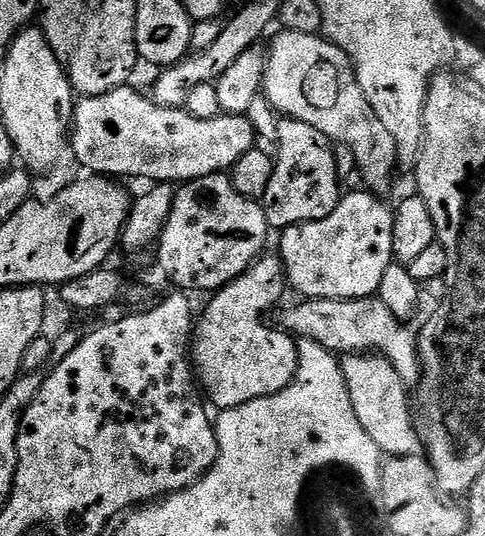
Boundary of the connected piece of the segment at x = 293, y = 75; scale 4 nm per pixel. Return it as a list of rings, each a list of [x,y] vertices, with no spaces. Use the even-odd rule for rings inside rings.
[[[279,31],[279,36],[268,44],[266,58],[266,73],[262,83],[264,100],[267,100],[276,111],[282,112],[283,117],[308,122],[308,126],[316,126],[320,134],[324,134],[335,145],[347,148],[354,155],[354,164],[362,175],[367,189],[374,195],[389,197],[390,187],[394,184],[394,163],[398,160],[398,144],[394,141],[395,133],[372,110],[366,92],[354,73],[354,63],[348,58],[344,50],[340,50],[334,43],[321,34],[296,33]]]

